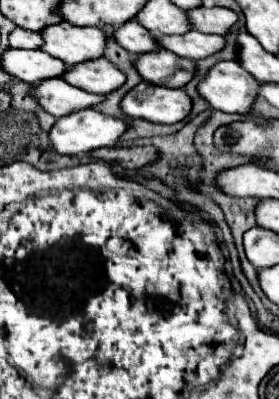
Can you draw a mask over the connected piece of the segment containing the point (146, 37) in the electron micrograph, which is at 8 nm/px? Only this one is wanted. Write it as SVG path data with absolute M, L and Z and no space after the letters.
M126 22L126 26L120 26L114 32L114 38L132 54L148 54L160 48L158 40L144 26L138 26L138 22Z

